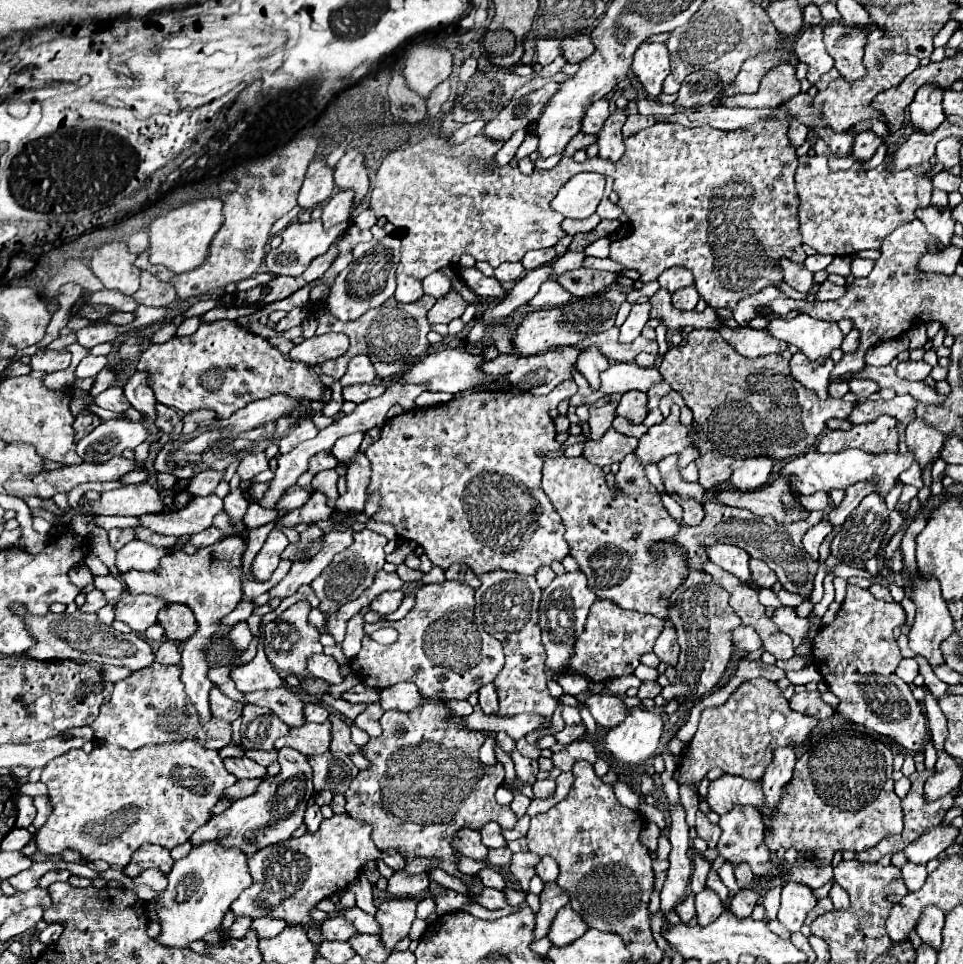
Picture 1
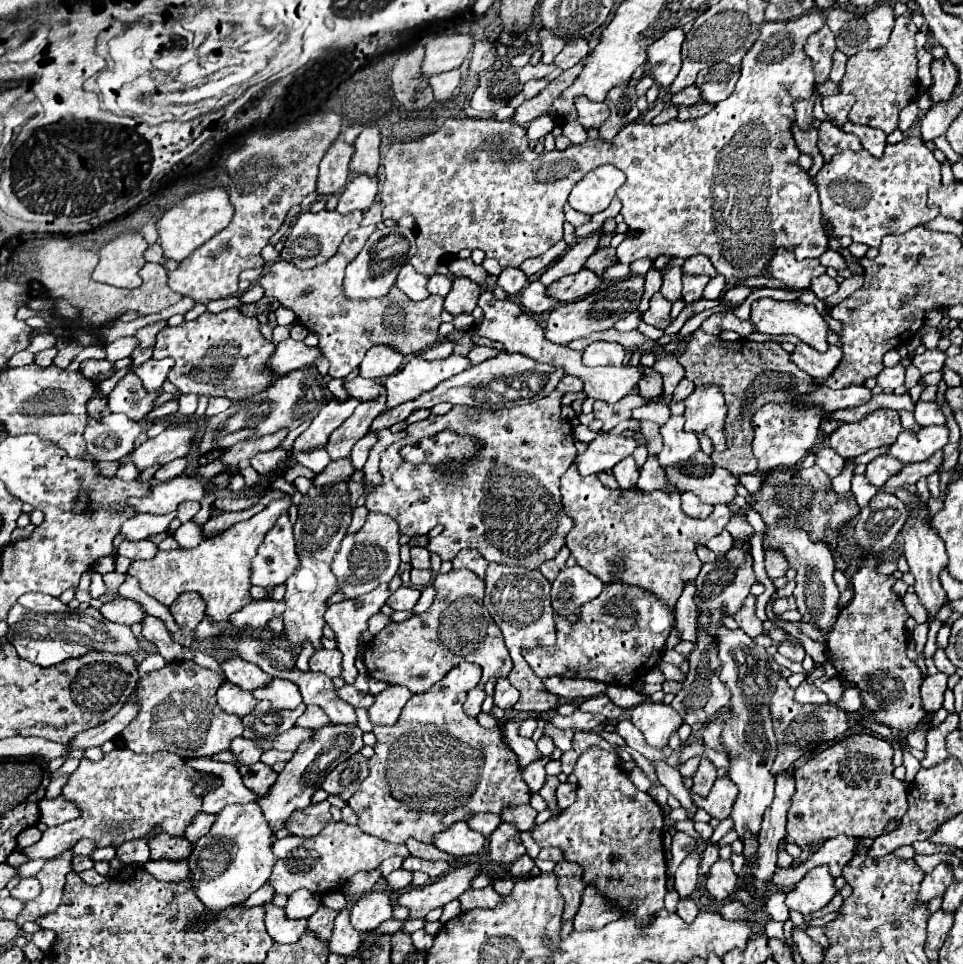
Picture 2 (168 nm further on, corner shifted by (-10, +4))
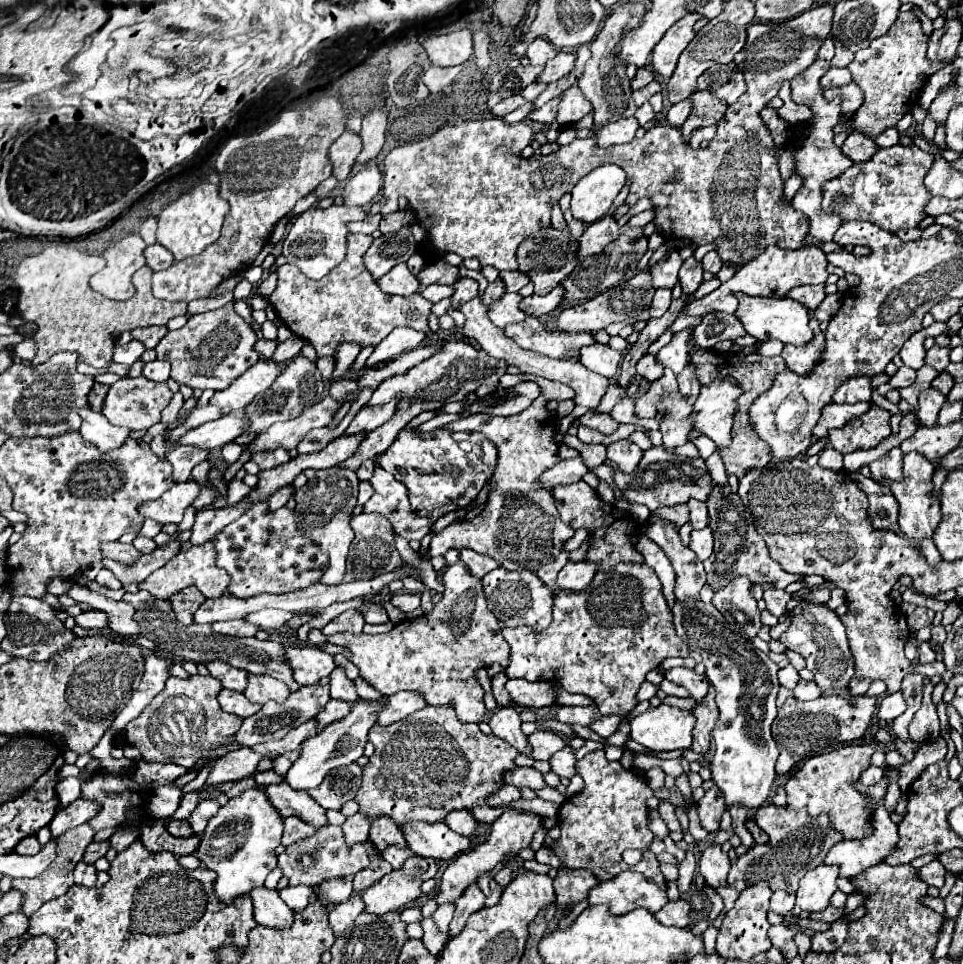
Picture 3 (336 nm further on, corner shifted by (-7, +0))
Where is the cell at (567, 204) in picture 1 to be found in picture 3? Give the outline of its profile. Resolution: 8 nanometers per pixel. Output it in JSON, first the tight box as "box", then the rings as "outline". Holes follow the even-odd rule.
{"box":[572,165,626,223],"outline":[[[602,165],[592,173],[582,177],[572,189],[572,215],[584,223],[594,223],[602,219],[614,197],[626,183],[626,175],[618,165]]]}

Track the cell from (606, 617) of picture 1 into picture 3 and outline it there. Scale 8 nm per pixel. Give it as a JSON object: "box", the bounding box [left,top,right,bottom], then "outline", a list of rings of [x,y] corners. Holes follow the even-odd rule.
{"box":[502,565,688,715],"outline":[[[618,565],[618,569],[614,569],[614,573],[596,573],[594,581],[590,583],[590,589],[586,589],[582,593],[560,593],[558,597],[554,597],[552,623],[540,635],[534,635],[530,631],[530,627],[514,627],[514,629],[502,627],[502,635],[504,635],[504,639],[510,645],[510,665],[506,669],[510,679],[518,677],[518,679],[526,679],[526,681],[558,681],[562,685],[562,689],[566,689],[568,693],[582,693],[582,695],[592,697],[596,701],[596,705],[598,705],[602,715],[628,715],[630,709],[636,707],[636,703],[638,703],[636,701],[636,693],[638,693],[638,687],[642,685],[642,681],[644,681],[648,671],[660,667],[660,663],[666,657],[688,657],[686,643],[674,631],[672,613],[670,613],[670,609],[668,609],[668,605],[664,601],[664,595],[662,595],[662,583],[656,577],[654,569],[650,569],[648,565]]]}

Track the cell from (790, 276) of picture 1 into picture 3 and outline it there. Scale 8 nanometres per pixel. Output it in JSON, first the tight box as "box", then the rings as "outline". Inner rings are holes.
{"box":[680,245,828,315],"outline":[[[770,245],[762,255],[758,255],[754,261],[748,261],[746,265],[742,265],[742,269],[738,269],[728,281],[724,281],[718,289],[714,289],[712,293],[704,295],[702,299],[692,301],[680,315],[706,315],[710,311],[728,311],[734,313],[736,311],[736,293],[746,293],[746,295],[762,295],[762,297],[786,297],[786,293],[796,287],[796,285],[818,285],[818,283],[826,283],[828,279],[828,271],[826,271],[826,253],[818,247],[818,245],[810,245],[808,249],[800,249],[800,251],[790,251],[790,249],[780,249],[776,245]]]}

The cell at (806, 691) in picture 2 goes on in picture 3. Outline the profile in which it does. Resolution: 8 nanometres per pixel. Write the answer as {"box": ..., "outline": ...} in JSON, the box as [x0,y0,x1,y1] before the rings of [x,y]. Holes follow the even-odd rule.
{"box":[794,679,822,701],"outline":[[[800,679],[798,685],[794,687],[794,697],[798,697],[798,701],[810,701],[810,699],[818,699],[822,695],[820,687],[814,681],[804,681]]]}

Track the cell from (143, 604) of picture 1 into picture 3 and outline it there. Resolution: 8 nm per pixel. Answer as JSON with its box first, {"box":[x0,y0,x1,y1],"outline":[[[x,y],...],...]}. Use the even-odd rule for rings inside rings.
{"box":[74,609,108,629],"outline":[[[86,609],[74,619],[76,619],[76,625],[84,629],[106,629],[108,627],[108,615],[96,609]]]}

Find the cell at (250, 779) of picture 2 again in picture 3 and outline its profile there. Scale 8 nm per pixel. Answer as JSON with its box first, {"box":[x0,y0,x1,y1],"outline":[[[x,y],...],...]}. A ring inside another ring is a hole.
{"box":[262,781,328,829],"outline":[[[284,781],[278,783],[278,785],[266,785],[266,787],[262,787],[262,791],[268,797],[268,801],[272,803],[272,807],[282,817],[296,815],[302,821],[314,825],[316,829],[328,823],[326,811],[306,791],[294,791]]]}

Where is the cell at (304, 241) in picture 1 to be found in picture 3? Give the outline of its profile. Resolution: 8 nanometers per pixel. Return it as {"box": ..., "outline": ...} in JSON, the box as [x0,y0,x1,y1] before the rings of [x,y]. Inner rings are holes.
{"box":[282,205,366,279],"outline":[[[332,205],[328,209],[308,209],[290,223],[288,233],[282,241],[282,255],[288,263],[296,265],[308,279],[322,279],[346,255],[346,237],[350,233],[348,223],[360,221],[364,217],[366,211],[362,207]]]}

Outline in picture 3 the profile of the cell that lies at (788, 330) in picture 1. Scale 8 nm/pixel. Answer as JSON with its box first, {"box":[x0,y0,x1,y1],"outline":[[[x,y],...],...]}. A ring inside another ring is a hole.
{"box":[736,293,814,345],"outline":[[[738,293],[738,309],[736,309],[736,317],[740,319],[740,323],[744,325],[746,333],[756,337],[760,343],[762,341],[770,341],[770,339],[778,339],[782,343],[790,343],[790,345],[806,345],[812,341],[814,333],[810,329],[810,311],[800,305],[794,299],[774,299],[774,297],[750,297],[744,293]]]}

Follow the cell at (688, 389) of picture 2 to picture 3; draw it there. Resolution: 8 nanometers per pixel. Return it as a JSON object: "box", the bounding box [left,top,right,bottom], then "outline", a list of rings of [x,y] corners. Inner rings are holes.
{"box":[676,365,700,395],"outline":[[[690,365],[684,367],[684,371],[678,373],[676,379],[678,379],[678,389],[680,389],[682,395],[698,395],[700,383],[698,383],[698,379],[694,377],[694,369],[690,369]]]}

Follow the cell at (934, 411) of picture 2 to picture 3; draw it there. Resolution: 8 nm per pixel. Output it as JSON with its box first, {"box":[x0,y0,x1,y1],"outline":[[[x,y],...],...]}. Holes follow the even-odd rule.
{"box":[918,389,946,427],"outline":[[[928,389],[922,391],[918,397],[918,419],[924,427],[934,427],[938,423],[938,411],[942,409],[946,397],[936,391],[936,389]]]}

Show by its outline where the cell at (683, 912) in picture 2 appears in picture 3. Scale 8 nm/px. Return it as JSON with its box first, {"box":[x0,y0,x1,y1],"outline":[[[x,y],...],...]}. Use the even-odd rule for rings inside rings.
{"box":[656,899,690,927],"outline":[[[684,899],[678,901],[668,901],[656,915],[662,925],[676,925],[676,927],[688,927],[690,925],[690,903]]]}

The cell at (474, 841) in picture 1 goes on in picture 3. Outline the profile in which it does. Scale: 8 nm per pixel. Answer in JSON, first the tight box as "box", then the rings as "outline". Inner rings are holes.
{"box":[402,823,470,861],"outline":[[[446,823],[444,825],[406,825],[402,829],[408,847],[420,857],[432,857],[450,861],[456,855],[470,849],[470,839],[454,833]]]}

